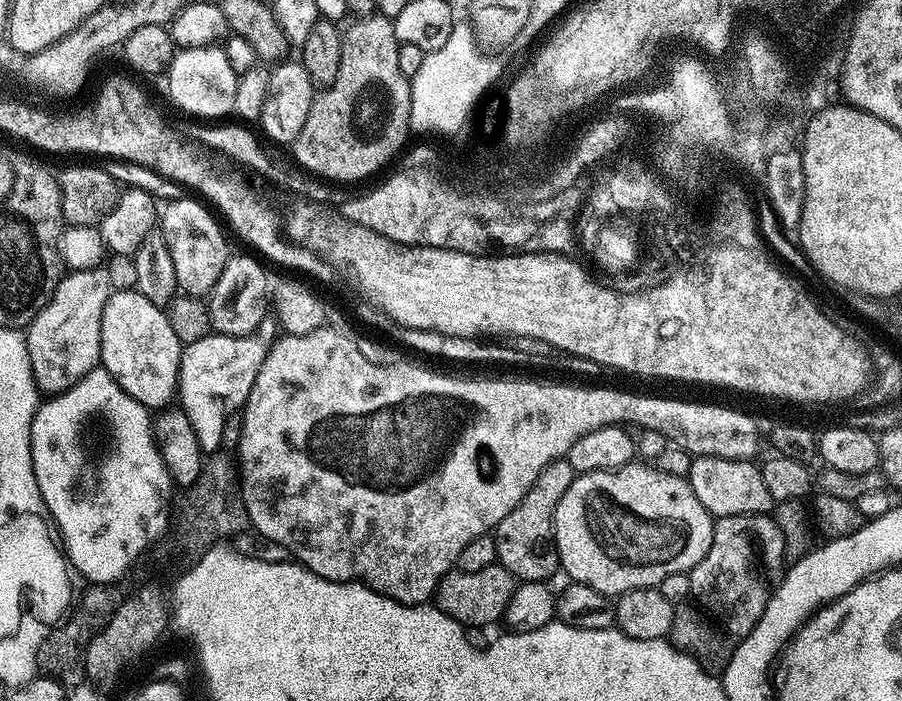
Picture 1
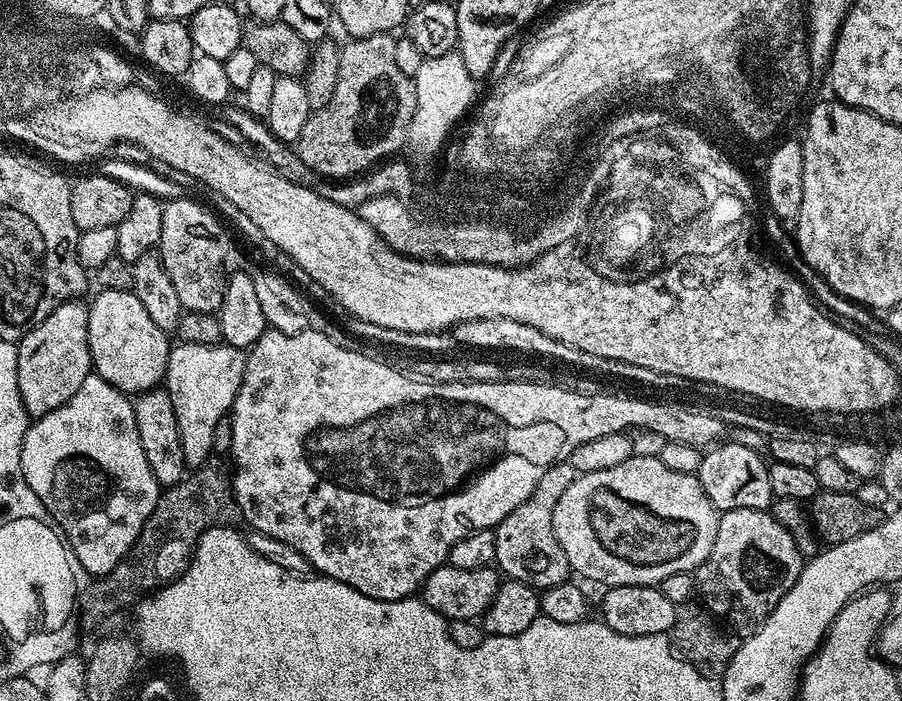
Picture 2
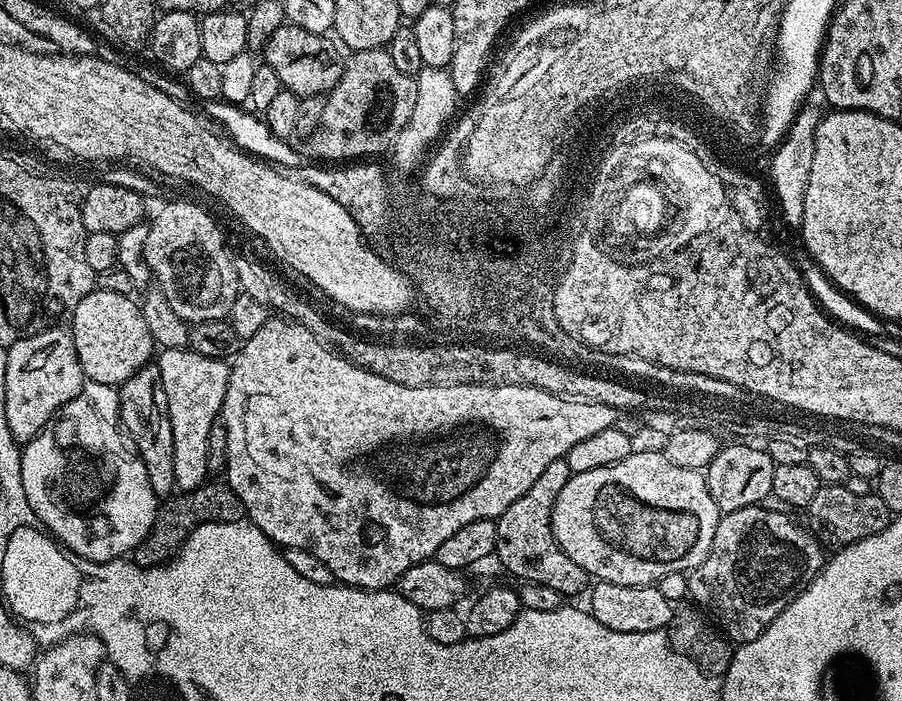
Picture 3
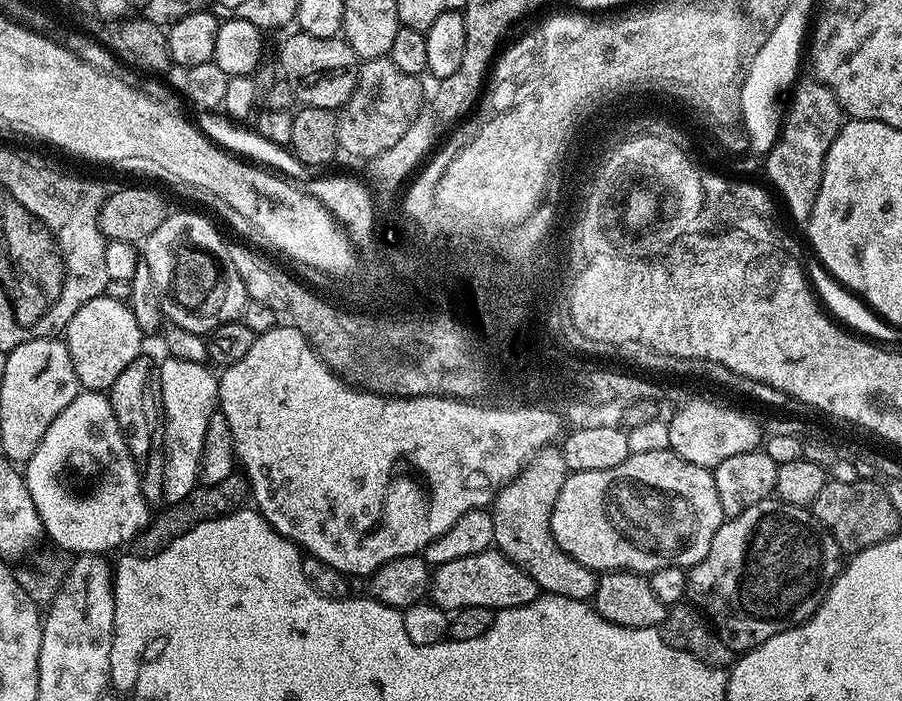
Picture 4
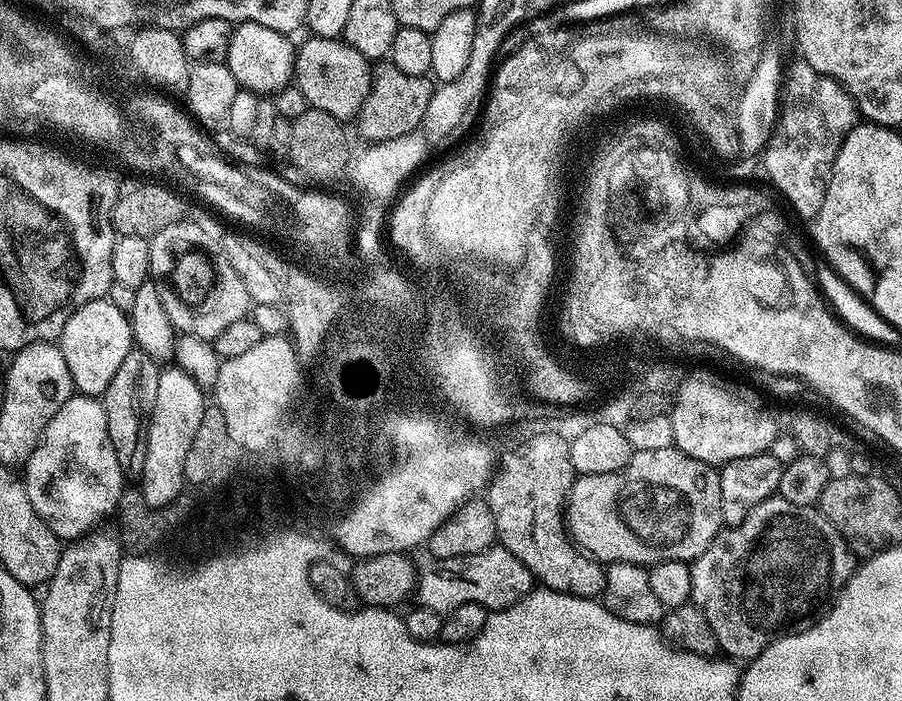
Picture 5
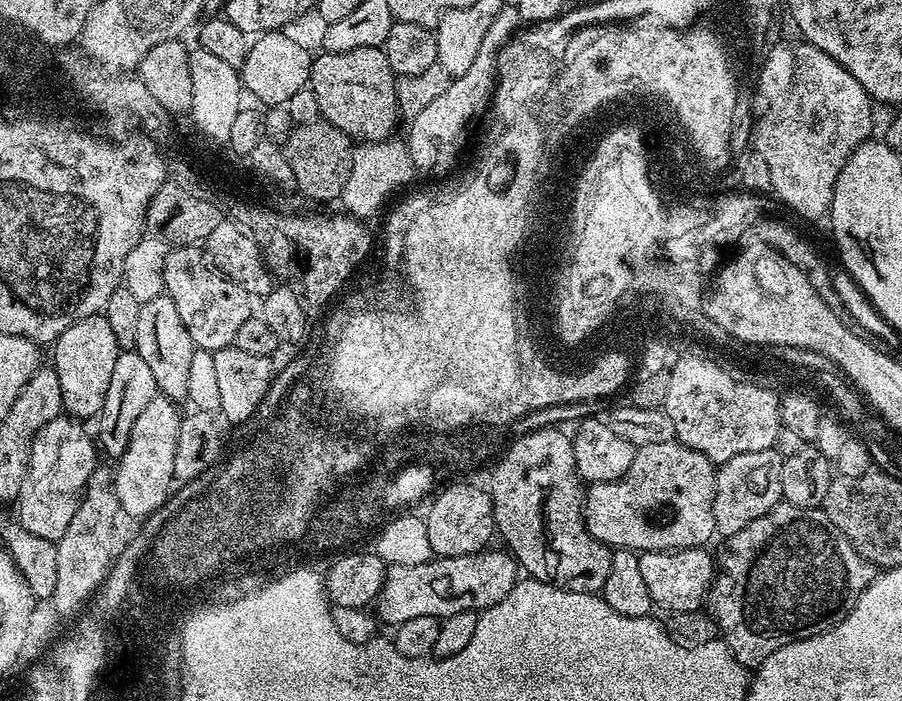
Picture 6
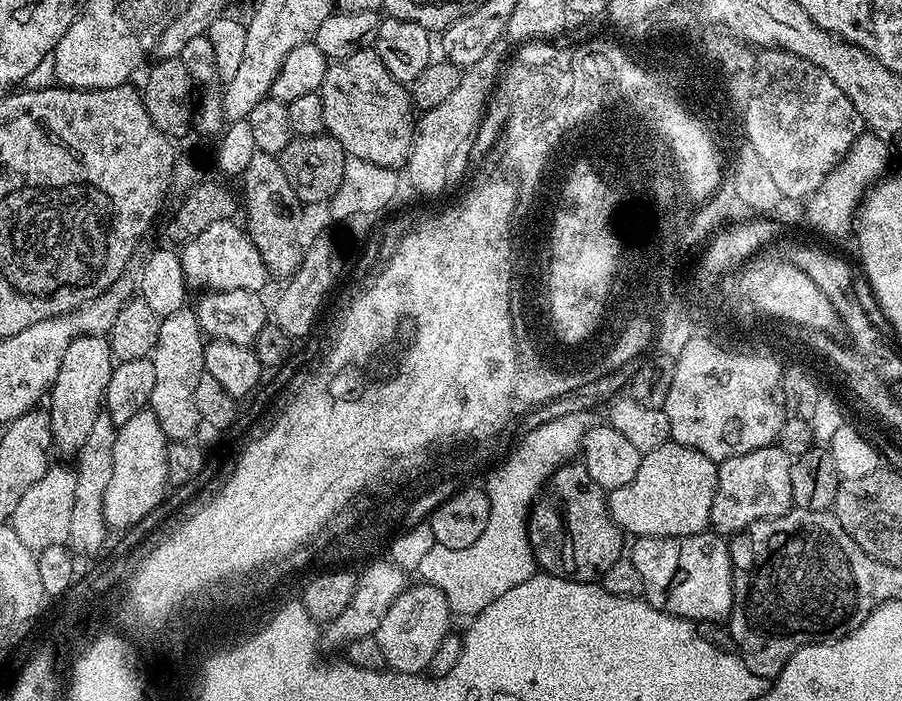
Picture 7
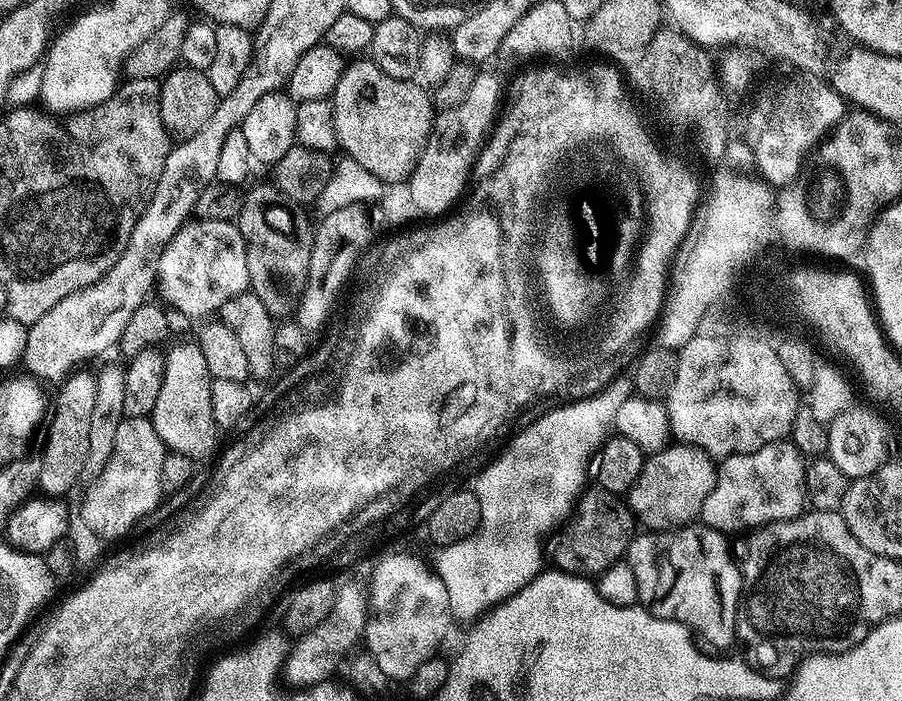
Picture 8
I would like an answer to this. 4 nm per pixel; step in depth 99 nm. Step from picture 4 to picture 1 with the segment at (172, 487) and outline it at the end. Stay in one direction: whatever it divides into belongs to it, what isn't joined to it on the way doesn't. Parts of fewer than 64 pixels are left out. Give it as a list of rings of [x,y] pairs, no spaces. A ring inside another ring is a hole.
[[[265,318],[249,336],[210,334],[198,342],[183,345],[178,404],[183,408],[186,418],[190,418],[190,426],[194,426],[201,452],[216,454],[221,451],[222,429],[226,426],[228,413],[243,409],[254,386],[254,378],[258,378],[258,370],[277,336],[273,321]]]

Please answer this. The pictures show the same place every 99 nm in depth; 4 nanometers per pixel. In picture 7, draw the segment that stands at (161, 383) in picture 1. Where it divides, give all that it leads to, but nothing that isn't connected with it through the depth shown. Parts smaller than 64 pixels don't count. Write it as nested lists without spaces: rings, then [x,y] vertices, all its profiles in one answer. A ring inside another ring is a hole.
[[[79,336],[70,342],[70,346],[66,346],[66,354],[62,354],[62,366],[58,366],[58,378],[54,378],[50,389],[52,405],[46,408],[57,453],[65,452],[68,458],[72,458],[82,450],[94,426],[94,418],[102,415],[106,386],[110,382],[113,367],[112,351],[103,336]]]

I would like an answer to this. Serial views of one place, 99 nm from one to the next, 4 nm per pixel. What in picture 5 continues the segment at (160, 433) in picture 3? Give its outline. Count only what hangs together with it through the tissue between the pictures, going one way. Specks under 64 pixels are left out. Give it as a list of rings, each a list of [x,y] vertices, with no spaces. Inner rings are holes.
[[[133,350],[126,354],[122,366],[110,378],[110,386],[106,386],[102,397],[102,403],[106,410],[106,430],[110,434],[110,442],[114,446],[114,454],[118,454],[118,466],[122,466],[125,477],[136,478],[144,471],[144,445],[146,429],[154,406],[154,398],[158,398],[158,378],[162,368],[157,361],[150,358],[150,354],[139,350]]]

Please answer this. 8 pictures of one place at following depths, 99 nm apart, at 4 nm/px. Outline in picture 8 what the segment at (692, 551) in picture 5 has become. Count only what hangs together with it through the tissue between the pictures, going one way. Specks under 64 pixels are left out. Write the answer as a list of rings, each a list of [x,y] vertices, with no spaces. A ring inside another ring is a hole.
[[[673,442],[660,452],[651,453],[645,459],[642,474],[638,474],[638,482],[634,482],[634,486],[626,494],[626,503],[631,508],[633,516],[645,529],[667,532],[670,528],[682,528],[699,517],[702,502],[706,502],[706,494],[714,490],[717,467],[717,461],[706,455],[701,448],[695,448],[693,444]]]

